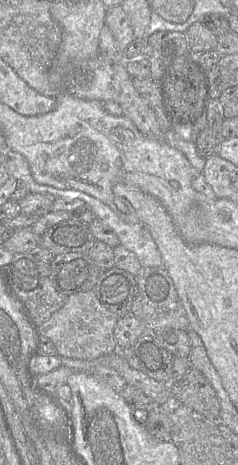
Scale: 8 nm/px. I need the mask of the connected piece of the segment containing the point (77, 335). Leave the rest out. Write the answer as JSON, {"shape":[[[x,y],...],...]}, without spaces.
{"shape":[[[93,291],[78,292],[69,295],[64,305],[39,325],[39,331],[53,342],[60,358],[93,361],[118,350],[114,329],[119,318],[99,302]]]}

